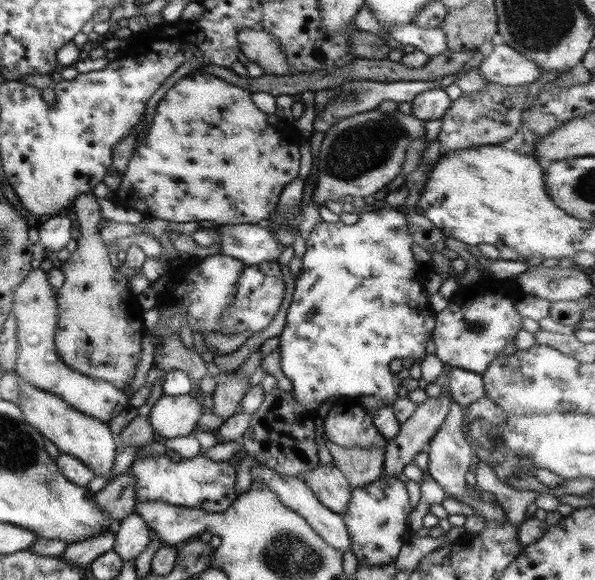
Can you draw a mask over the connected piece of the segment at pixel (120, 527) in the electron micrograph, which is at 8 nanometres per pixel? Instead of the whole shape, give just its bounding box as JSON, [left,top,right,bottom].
[112,511,153,563]

